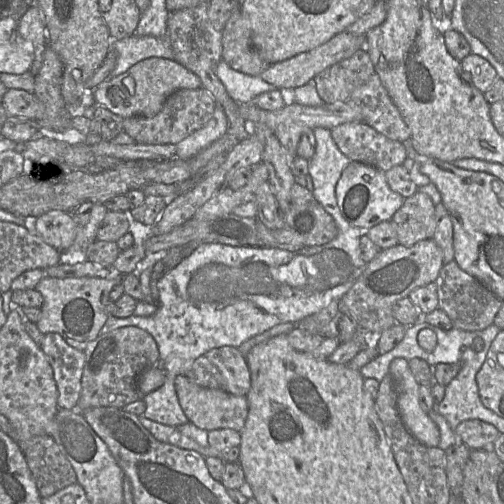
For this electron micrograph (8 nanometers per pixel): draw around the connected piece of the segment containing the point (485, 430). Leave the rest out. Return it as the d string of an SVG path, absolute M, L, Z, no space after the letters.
M479 419L462 421L454 430L459 441L471 450L492 448L492 444L499 436L499 431L490 423Z

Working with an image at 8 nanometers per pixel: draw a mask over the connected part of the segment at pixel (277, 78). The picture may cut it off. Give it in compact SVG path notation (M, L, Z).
M345 30L336 34L326 43L312 50L300 53L284 61L271 64L259 76L266 82L274 85L277 89L283 89L283 88L295 89L307 83L313 82L313 79L318 74L320 74L330 66L344 59L349 58L359 49L365 48L364 45L365 45L364 36L356 36Z

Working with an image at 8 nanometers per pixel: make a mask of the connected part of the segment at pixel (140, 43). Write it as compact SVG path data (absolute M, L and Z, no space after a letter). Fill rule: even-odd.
M134 34L121 40L111 40L110 47L117 53L117 62L109 77L118 76L150 57L174 60L174 52L168 38Z

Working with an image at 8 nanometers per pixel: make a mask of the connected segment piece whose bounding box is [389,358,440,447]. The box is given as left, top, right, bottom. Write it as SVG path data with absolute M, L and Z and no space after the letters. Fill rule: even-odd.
M395 358L389 366L397 392L397 407L402 422L408 431L422 444L436 447L440 431L429 415L419 405L419 384L412 375L408 360Z

